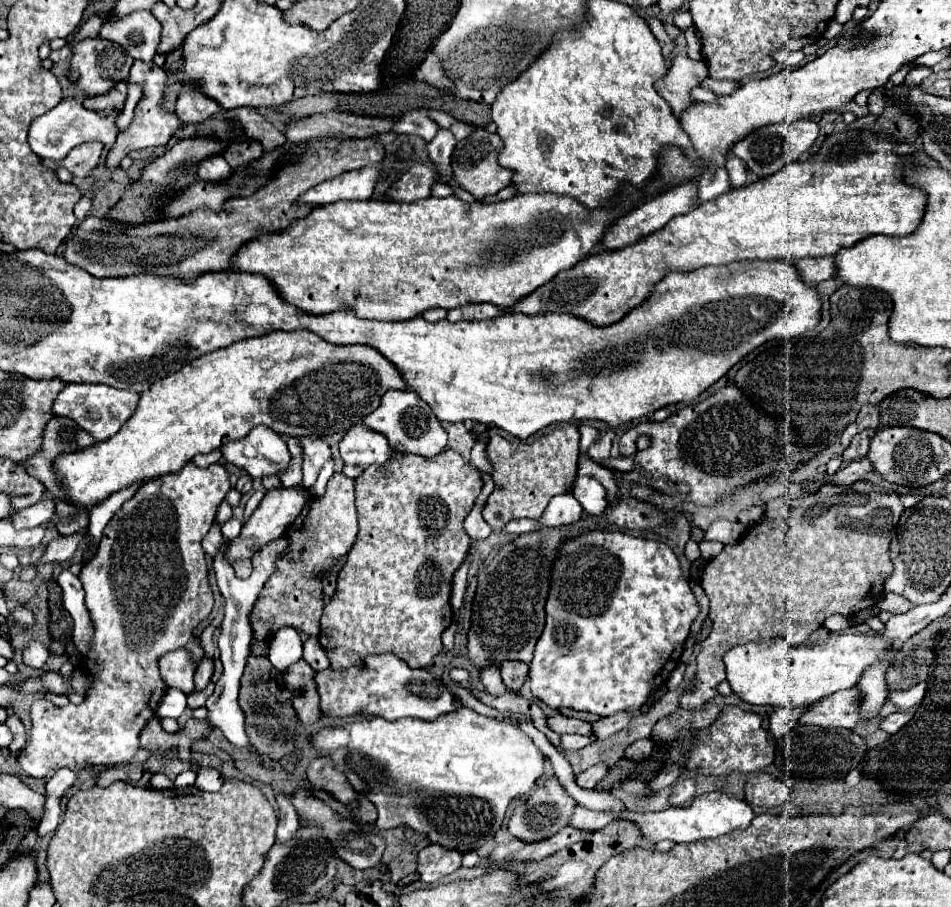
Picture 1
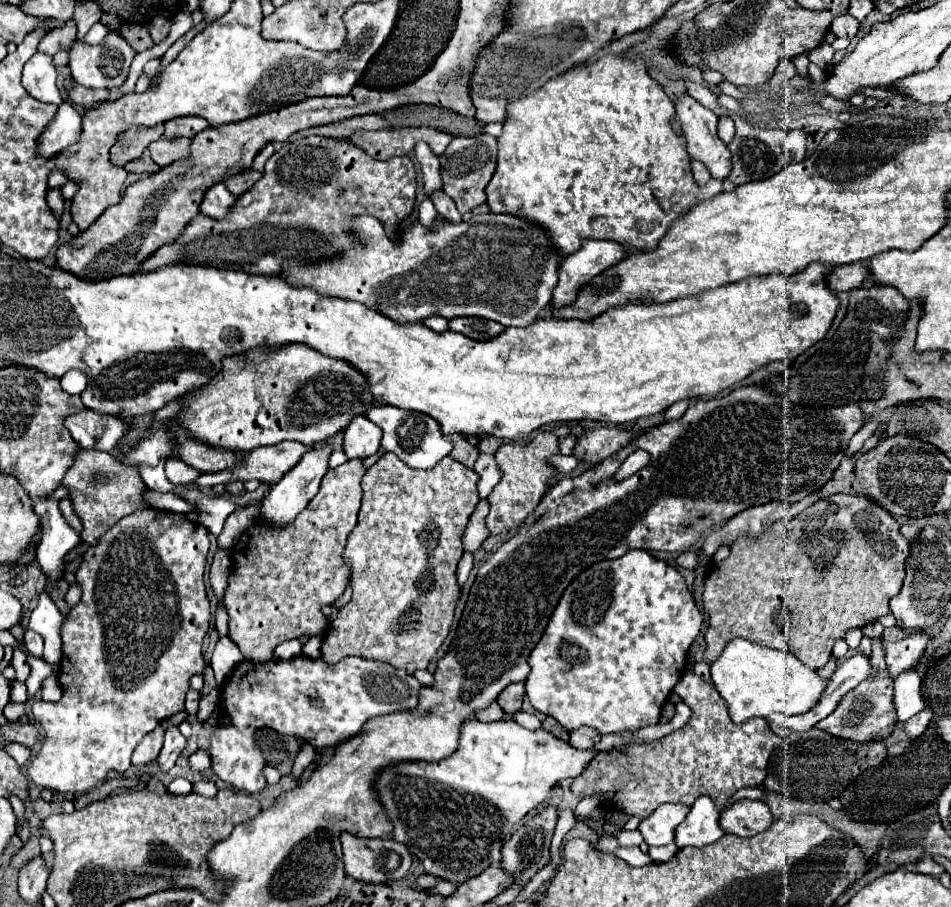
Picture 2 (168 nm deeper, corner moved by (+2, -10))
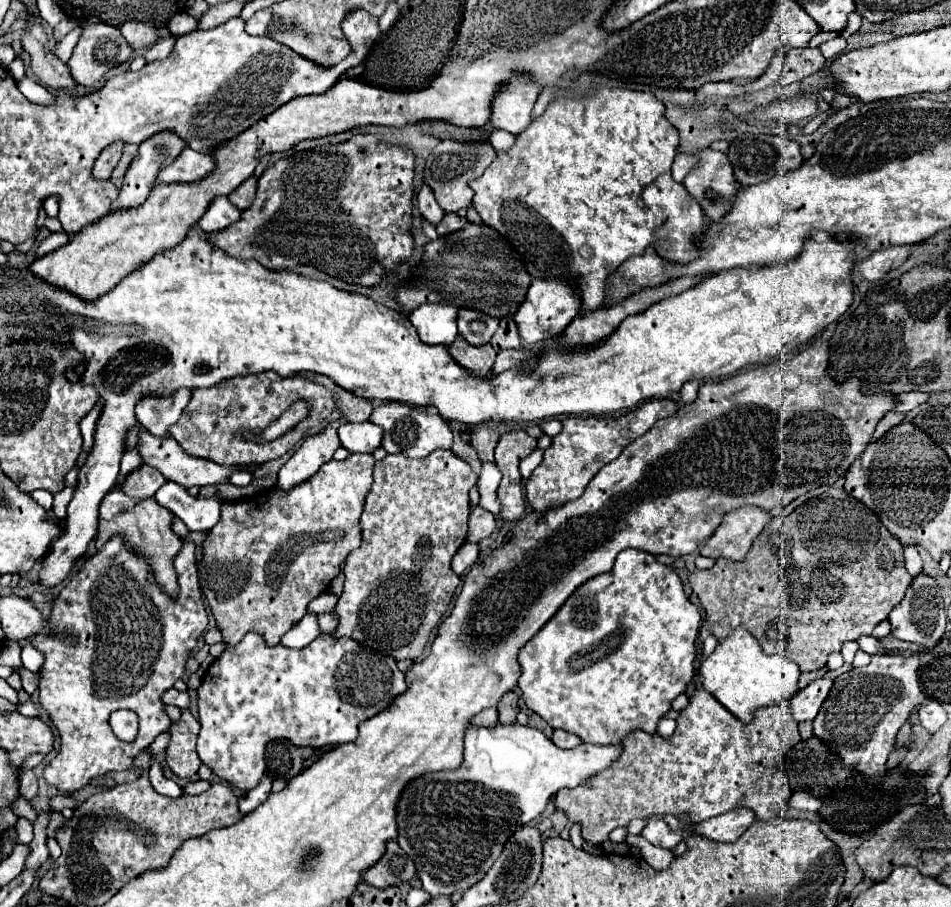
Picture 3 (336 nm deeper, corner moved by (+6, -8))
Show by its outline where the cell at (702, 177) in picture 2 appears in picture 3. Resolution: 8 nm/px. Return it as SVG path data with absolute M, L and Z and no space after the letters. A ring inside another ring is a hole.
M678 154L674 164L672 164L672 176L676 182L682 182L688 174L688 170L696 164L696 158L690 156L690 154Z

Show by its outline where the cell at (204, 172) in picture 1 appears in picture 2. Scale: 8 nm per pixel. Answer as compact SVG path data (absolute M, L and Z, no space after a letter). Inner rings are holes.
M216 184L214 188L210 188L210 192L206 192L206 196L200 204L200 212L214 220L222 220L222 218L226 218L226 214L234 206L234 202L236 202L236 198L226 190L226 186Z

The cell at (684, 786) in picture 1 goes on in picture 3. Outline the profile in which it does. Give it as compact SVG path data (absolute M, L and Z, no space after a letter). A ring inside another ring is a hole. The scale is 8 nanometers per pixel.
M650 816L642 830L642 838L646 838L654 846L672 850L682 840L682 834L670 830L670 826L664 822L662 816Z

